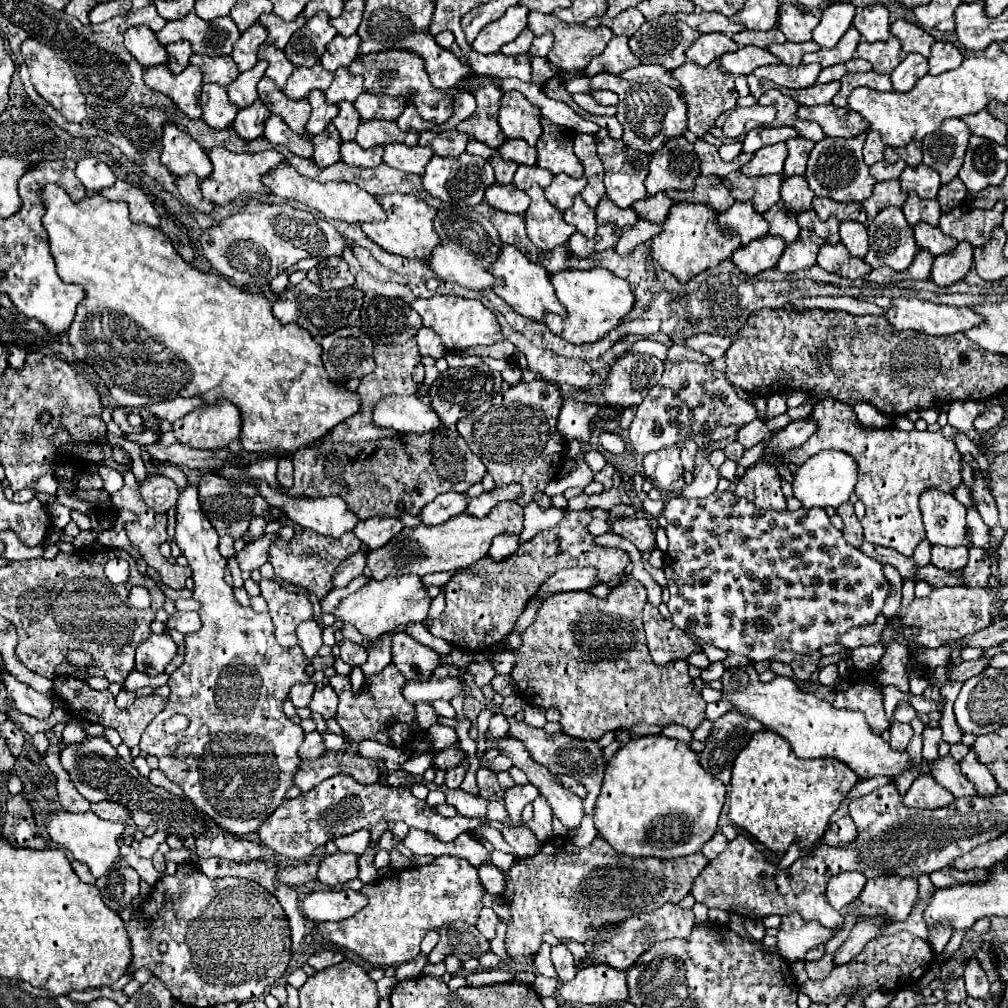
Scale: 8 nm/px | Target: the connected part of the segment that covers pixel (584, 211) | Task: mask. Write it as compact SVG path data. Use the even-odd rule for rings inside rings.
M575 196L573 206L569 210L565 210L565 220L569 224L573 224L583 236L587 236L587 238L595 236L595 228L597 228L595 210L589 208L581 196Z

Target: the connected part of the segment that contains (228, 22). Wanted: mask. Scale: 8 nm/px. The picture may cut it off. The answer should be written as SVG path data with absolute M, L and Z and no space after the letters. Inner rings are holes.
M189 12L189 16L183 16L181 20L167 22L163 30L157 32L159 42L165 46L177 40L189 40L193 44L195 54L209 56L231 54L233 44L239 40L239 36L241 32L229 16L207 22L201 20L195 12Z

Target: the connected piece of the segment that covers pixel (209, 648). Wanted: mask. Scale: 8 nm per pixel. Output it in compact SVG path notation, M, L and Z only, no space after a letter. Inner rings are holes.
M187 486L179 500L177 500L177 534L175 534L175 540L181 548L181 552L185 554L187 562L189 562L189 568L193 572L193 580L195 580L195 588L193 588L193 598L201 602L201 610L199 610L199 616L203 620L203 628L195 634L187 634L185 636L185 662L171 674L169 678L169 688L171 688L171 696L169 696L169 702L167 702L167 708L163 712L159 712L155 716L155 720L145 728L143 736L141 736L141 742L139 742L139 748L145 750L147 754L151 756L157 756L159 760L159 770L171 780L175 782L177 786L183 788L185 796L189 800L193 800L195 808L205 812L209 818L213 818L219 826L227 828L231 834L235 836L245 836L249 832L257 832L261 820L265 820L265 816L269 816L269 812L275 812L279 808L279 804L285 800L285 792L293 786L293 778L295 778L295 772L301 764L301 758L297 756L297 748L301 746L303 742L303 728L293 724L293 720L289 720L285 714L283 714L283 700L287 698L289 694L289 688L297 682L313 682L313 684L319 684L323 680L323 672L327 666L333 664L333 656L315 656L313 660L305 660L303 652L301 652L301 646L293 646L293 648L283 648L281 644L277 644L275 640L275 634L273 634L273 622L271 622L271 616L269 614L257 614L253 612L251 608L245 608L241 606L235 596L233 596L233 590L231 586L225 582L225 566L227 566L227 560L219 554L217 550L217 544L219 544L219 534L215 532L215 528L211 526L211 522L207 520L207 516L201 512L201 506L199 506L199 500L197 500L197 486ZM173 714L185 714L187 718L191 718L191 724L181 730L181 732L175 732L175 734L167 734L163 730L163 724L167 718L171 718Z

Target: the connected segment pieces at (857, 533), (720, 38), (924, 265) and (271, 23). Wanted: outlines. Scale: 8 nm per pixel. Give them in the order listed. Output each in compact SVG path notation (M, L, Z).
M845 502L837 508L837 514L841 516L845 528L843 528L843 536L845 540L851 544L851 546L859 546L863 542L863 528L861 528L861 522L857 520L855 512L853 512L853 504L851 502Z
M711 32L711 34L701 34L693 46L687 48L685 56L687 60L699 64L699 66L709 66L713 60L717 60L725 52L733 52L739 46L725 34L721 32Z
M919 250L919 252L915 254L913 264L905 270L905 276L907 276L907 278L913 278L913 280L925 280L925 278L929 278L929 274L931 274L931 264L933 264L931 252Z
M271 12L271 14L261 16L259 22L261 22L261 24L267 28L267 32L269 32L267 42L273 44L273 46L277 46L277 48L285 48L285 44L287 44L289 38L291 38L291 34L293 34L297 28L301 28L301 26L307 22L307 18L305 18L305 14L299 14L295 20L287 22L287 20L281 20L277 14Z

